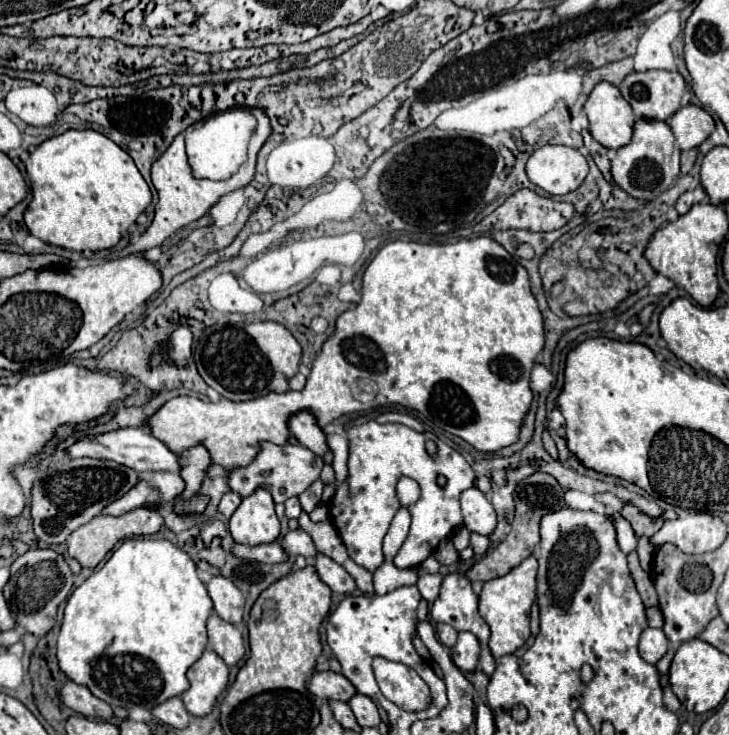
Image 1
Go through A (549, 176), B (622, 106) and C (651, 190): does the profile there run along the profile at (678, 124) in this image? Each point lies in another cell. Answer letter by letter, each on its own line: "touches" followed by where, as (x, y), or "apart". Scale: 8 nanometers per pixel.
A: apart
B: apart
C: touches (673, 135)

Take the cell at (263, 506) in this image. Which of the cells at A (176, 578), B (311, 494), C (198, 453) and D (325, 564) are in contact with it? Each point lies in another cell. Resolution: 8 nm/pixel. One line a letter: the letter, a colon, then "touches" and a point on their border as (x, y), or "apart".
A: apart
B: apart
C: apart
D: apart

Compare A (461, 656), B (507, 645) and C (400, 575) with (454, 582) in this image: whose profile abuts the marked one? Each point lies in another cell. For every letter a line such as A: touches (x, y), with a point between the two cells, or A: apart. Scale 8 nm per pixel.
A: touches (478, 644)
B: touches (488, 628)
C: apart

